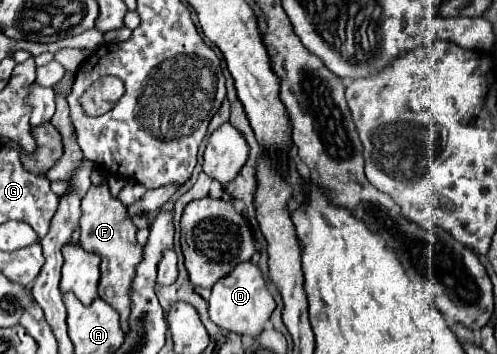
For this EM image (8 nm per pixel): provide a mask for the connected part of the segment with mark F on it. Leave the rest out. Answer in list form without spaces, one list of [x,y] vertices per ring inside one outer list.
[[[91,186],[81,202],[81,248],[101,256],[101,280],[99,280],[99,298],[111,304],[121,314],[123,332],[129,332],[129,314],[131,314],[131,282],[135,278],[135,268],[143,258],[143,248],[135,240],[135,224],[127,218],[127,208],[111,196],[109,186]]]

